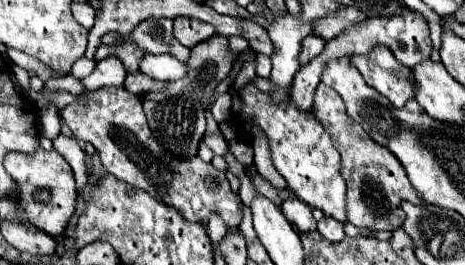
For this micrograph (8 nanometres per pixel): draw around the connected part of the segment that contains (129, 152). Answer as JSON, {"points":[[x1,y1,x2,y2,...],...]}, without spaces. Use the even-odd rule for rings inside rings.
{"points":[[101,87,91,91,81,103,61,109,61,117,77,139,91,143,97,149,103,167,119,181,177,209,189,223,207,225,209,217,215,213,225,221,227,229,239,227,243,217,241,199,231,191,225,171,201,161,199,155,191,159,173,159,173,153,165,151,153,137,137,95,131,95,123,87]]}

